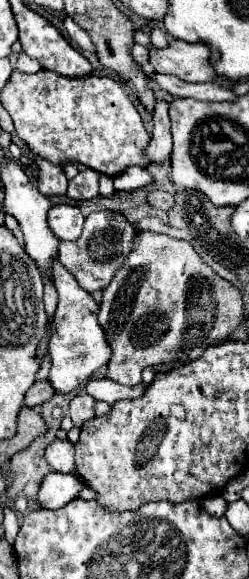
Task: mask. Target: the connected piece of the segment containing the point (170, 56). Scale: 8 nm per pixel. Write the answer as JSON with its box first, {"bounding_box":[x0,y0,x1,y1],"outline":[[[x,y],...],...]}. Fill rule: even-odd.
{"bounding_box":[150,39,220,83],"outline":[[[174,39],[164,49],[150,51],[150,63],[156,73],[178,75],[188,83],[216,83],[220,77],[210,61],[208,47]]]}

